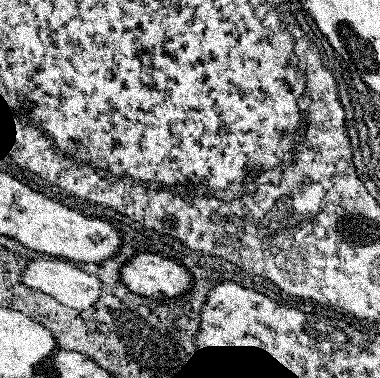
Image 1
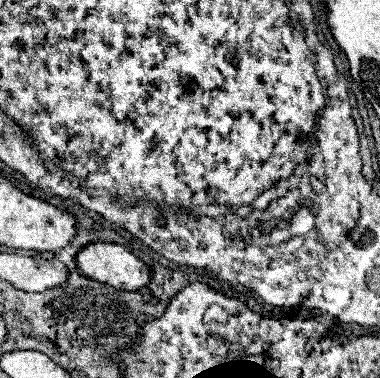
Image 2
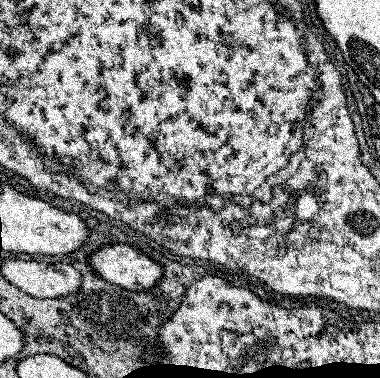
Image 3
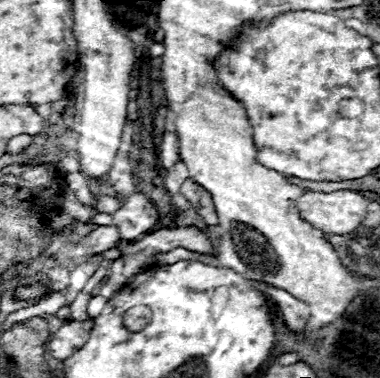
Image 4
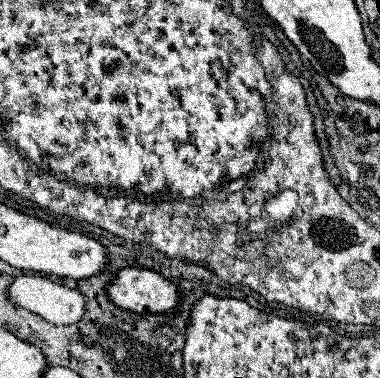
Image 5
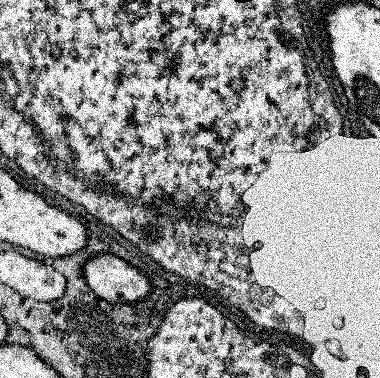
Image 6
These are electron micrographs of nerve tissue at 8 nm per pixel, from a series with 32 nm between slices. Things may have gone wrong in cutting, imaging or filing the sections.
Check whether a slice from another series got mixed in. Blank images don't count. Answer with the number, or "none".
4

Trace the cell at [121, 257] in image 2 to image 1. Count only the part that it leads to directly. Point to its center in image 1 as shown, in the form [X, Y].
[148, 274]

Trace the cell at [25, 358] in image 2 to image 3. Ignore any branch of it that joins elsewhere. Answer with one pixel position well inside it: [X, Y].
[50, 376]

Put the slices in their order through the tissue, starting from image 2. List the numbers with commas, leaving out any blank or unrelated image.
2, 3, 6, 1, 5

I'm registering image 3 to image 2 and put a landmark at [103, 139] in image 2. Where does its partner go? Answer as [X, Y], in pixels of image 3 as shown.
[102, 140]

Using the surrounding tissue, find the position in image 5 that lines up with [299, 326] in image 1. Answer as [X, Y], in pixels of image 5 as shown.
[280, 333]

